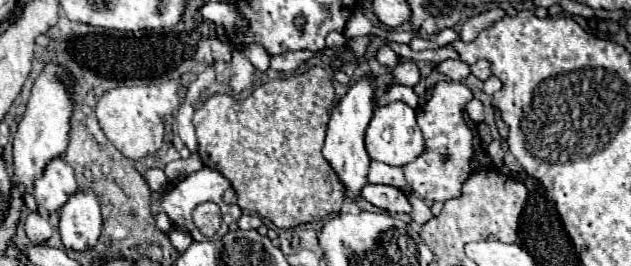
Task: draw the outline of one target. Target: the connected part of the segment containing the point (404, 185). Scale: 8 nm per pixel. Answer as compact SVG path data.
M370 162L368 182L370 182L370 184L386 184L386 186L394 186L394 188L406 192L406 194L412 194L410 184L406 182L406 176L404 176L402 168L396 168L396 166L390 166L390 164Z

